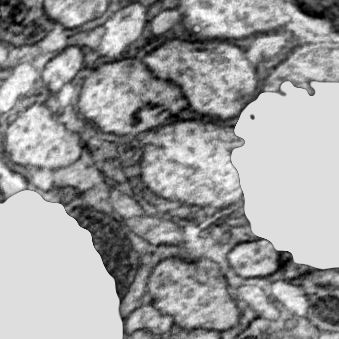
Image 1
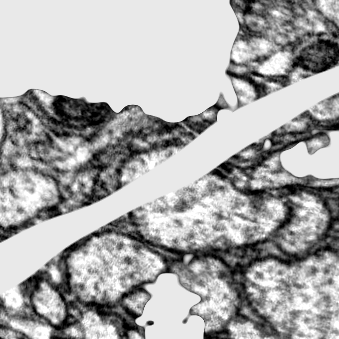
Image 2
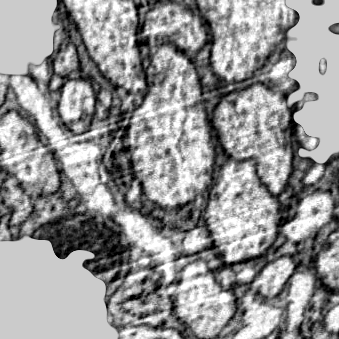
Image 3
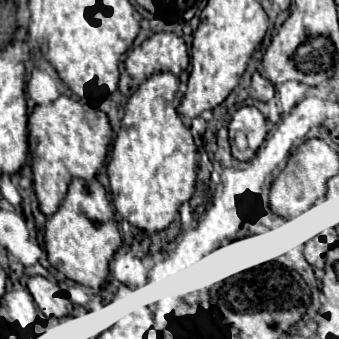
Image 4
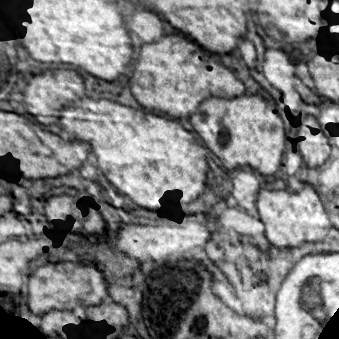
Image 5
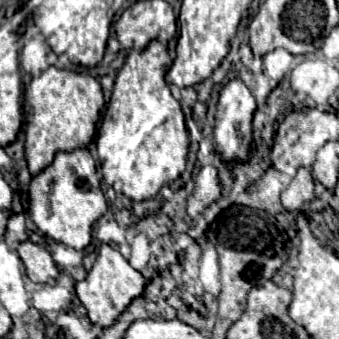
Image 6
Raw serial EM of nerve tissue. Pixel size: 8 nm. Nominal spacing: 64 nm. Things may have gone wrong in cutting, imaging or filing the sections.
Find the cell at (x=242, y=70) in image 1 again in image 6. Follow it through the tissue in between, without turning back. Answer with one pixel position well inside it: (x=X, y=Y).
(x=64, y=108)

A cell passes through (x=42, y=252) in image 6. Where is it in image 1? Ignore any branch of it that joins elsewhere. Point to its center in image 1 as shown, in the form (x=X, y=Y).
(x=61, y=69)

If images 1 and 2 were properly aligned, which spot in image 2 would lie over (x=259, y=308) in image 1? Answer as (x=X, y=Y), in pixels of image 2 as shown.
(x=244, y=46)

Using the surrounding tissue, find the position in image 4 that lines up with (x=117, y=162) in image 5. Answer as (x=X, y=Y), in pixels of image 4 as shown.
(x=175, y=143)

